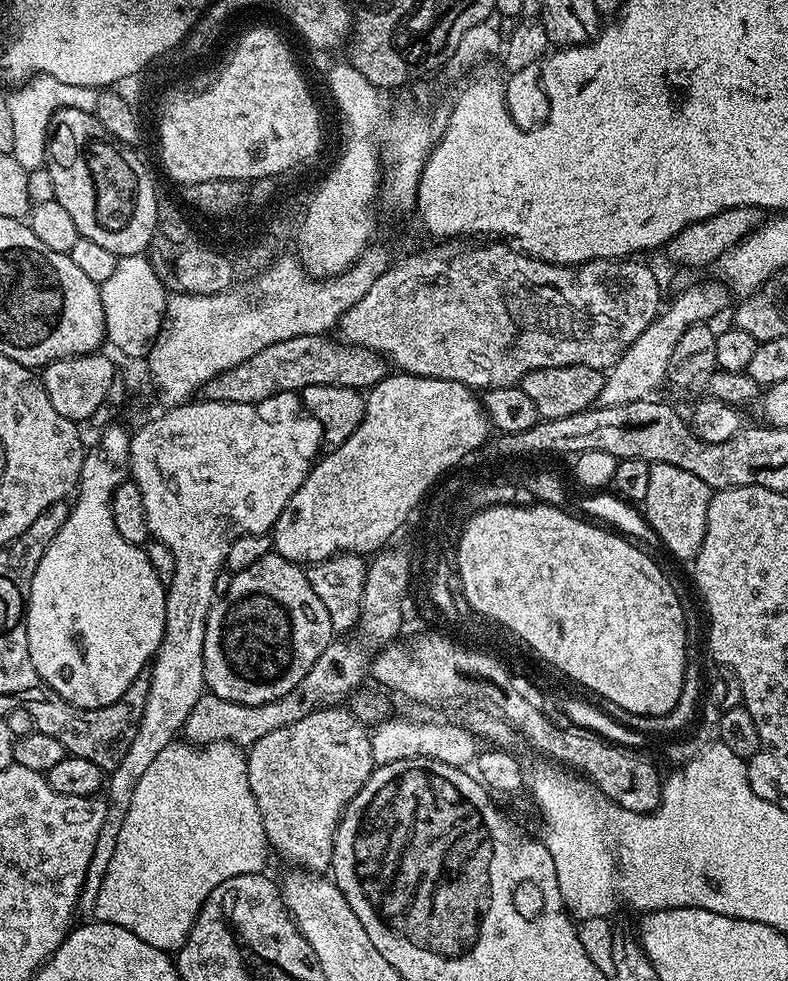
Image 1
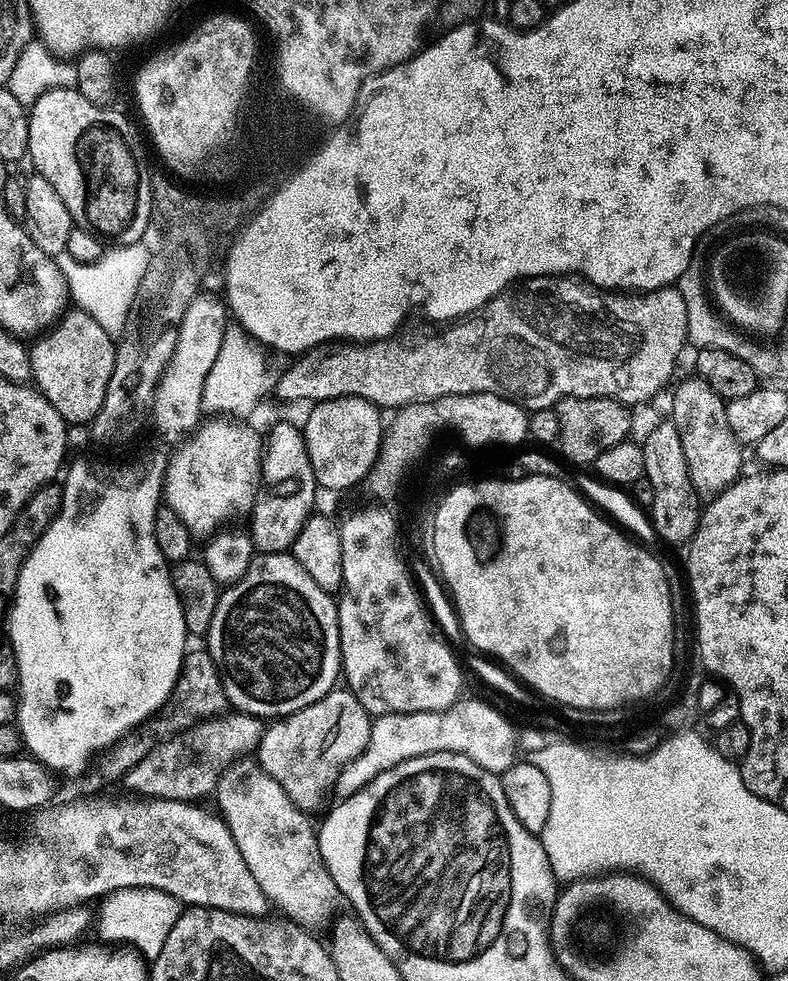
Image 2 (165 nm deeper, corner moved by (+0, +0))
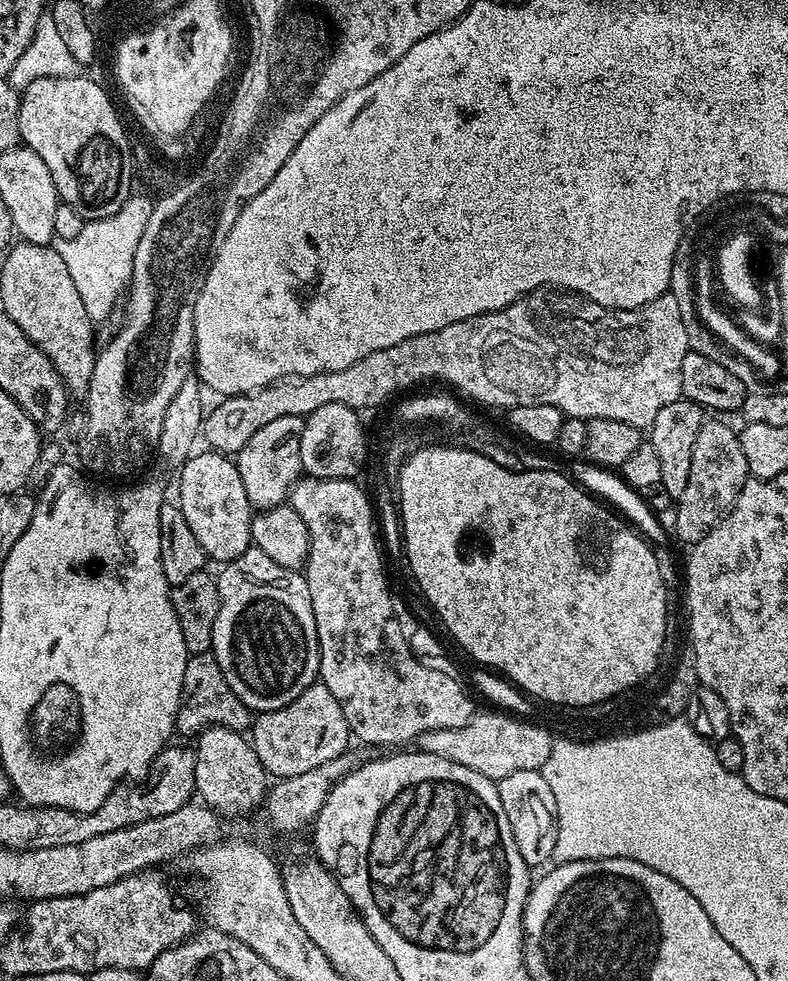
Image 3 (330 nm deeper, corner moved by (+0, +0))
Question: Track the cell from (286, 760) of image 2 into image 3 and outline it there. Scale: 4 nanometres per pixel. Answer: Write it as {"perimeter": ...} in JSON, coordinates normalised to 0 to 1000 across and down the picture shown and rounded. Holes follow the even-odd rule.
{"perimeter":[[[405,695],[383,703],[373,716],[353,724],[329,727],[317,743],[319,760],[345,793],[388,789],[388,785],[398,785],[398,781],[409,781],[409,777],[438,770],[442,754],[442,737],[434,728],[434,720],[429,720],[429,712]]]}

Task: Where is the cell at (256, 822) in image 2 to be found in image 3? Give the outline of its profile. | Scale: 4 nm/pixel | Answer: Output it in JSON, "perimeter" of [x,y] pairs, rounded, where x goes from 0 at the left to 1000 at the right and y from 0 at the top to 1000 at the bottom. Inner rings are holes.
{"perimeter":[[[278,740],[260,742],[247,751],[246,766],[246,807],[263,823],[288,833],[299,832],[303,828],[320,828],[329,820],[331,823],[336,819],[343,792],[313,749]]]}

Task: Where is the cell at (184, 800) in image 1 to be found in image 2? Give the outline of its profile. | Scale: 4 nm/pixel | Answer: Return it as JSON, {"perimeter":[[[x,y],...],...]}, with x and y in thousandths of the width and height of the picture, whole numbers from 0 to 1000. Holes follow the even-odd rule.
{"perimeter":[[[156,905],[141,909],[126,918],[127,931],[119,934],[119,950],[128,959],[156,960],[166,964],[189,980],[198,979],[206,969],[206,960],[221,948],[221,940],[226,940],[231,929],[228,918],[201,905]],[[147,958],[147,959],[137,959]]]}

